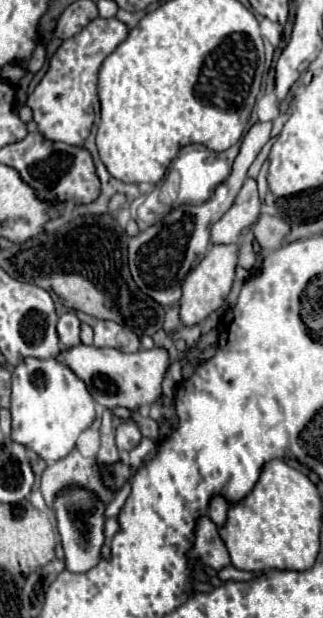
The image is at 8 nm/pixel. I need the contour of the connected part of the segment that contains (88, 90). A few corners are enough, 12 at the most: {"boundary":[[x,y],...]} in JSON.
{"boundary":[[118,19],[66,39],[28,95],[48,141],[82,145],[102,61],[126,39]]}

